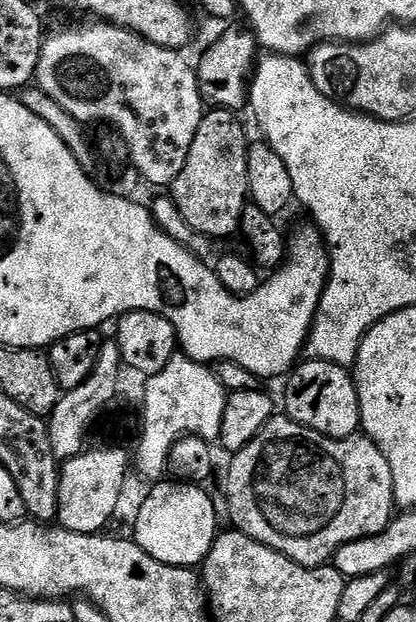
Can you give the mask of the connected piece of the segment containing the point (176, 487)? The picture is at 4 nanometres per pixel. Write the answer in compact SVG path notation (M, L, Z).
M158 482L144 499L135 519L135 543L167 566L196 568L202 564L218 536L215 499L192 482Z

